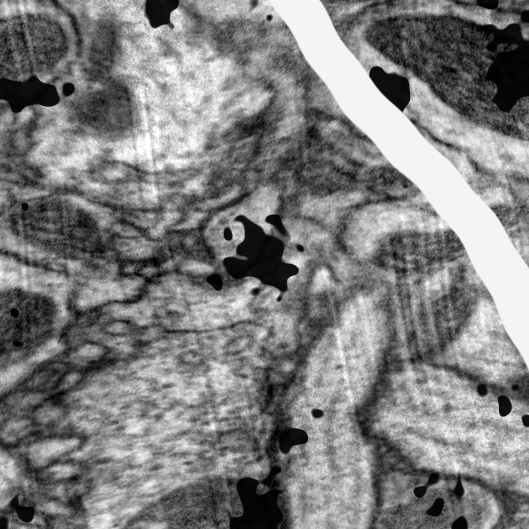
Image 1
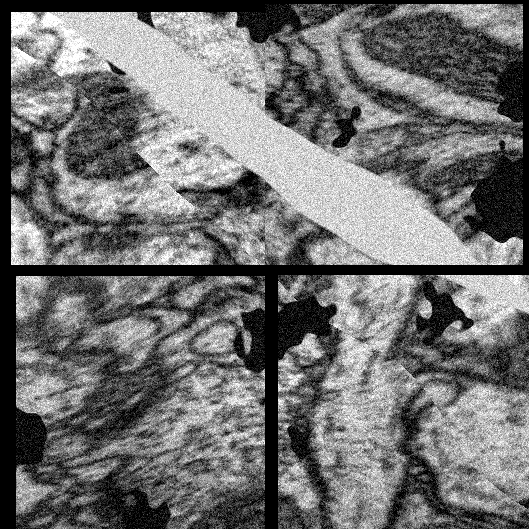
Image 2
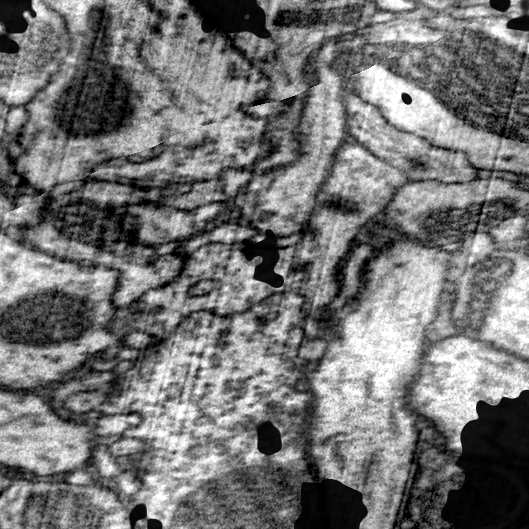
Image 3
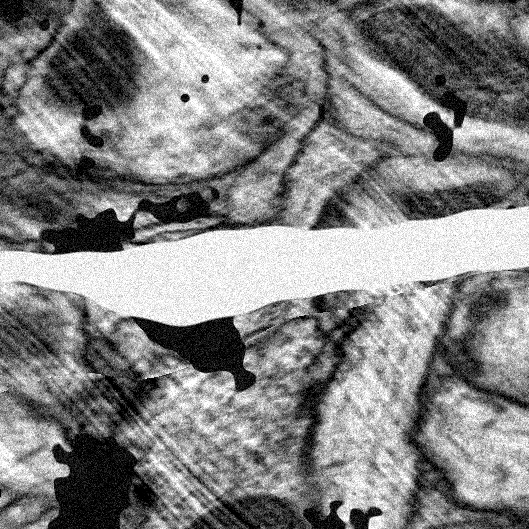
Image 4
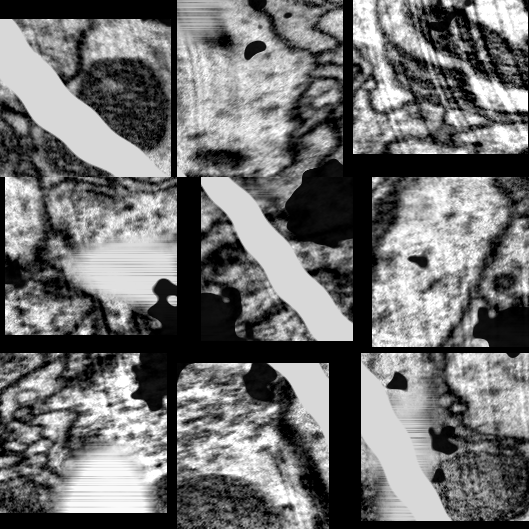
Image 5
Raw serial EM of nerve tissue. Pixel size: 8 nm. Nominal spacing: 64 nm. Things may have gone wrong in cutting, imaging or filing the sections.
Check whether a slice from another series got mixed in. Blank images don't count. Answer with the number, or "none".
none

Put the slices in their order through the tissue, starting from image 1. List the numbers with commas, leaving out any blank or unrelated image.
1, 3, 4, 2, 5

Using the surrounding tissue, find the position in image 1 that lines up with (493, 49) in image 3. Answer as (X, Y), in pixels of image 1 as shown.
(480, 38)

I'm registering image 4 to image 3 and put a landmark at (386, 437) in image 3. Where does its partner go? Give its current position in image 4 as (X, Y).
(384, 474)

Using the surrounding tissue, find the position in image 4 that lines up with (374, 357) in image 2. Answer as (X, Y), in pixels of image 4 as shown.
(393, 325)

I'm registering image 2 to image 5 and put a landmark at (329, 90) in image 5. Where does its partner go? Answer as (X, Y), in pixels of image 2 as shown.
(305, 91)

